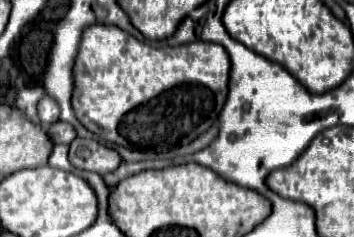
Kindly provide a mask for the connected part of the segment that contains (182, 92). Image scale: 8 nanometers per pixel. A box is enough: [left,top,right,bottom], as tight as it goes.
[72,24,230,150]

